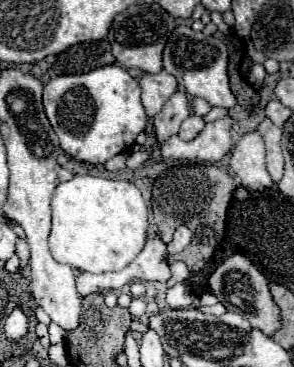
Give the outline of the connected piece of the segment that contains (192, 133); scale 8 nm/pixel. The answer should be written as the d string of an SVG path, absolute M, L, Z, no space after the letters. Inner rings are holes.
M191 115L191 117L187 117L187 119L181 123L179 137L185 139L185 141L189 141L189 139L197 137L197 135L203 131L203 127L205 127L203 117L195 117L195 115Z

